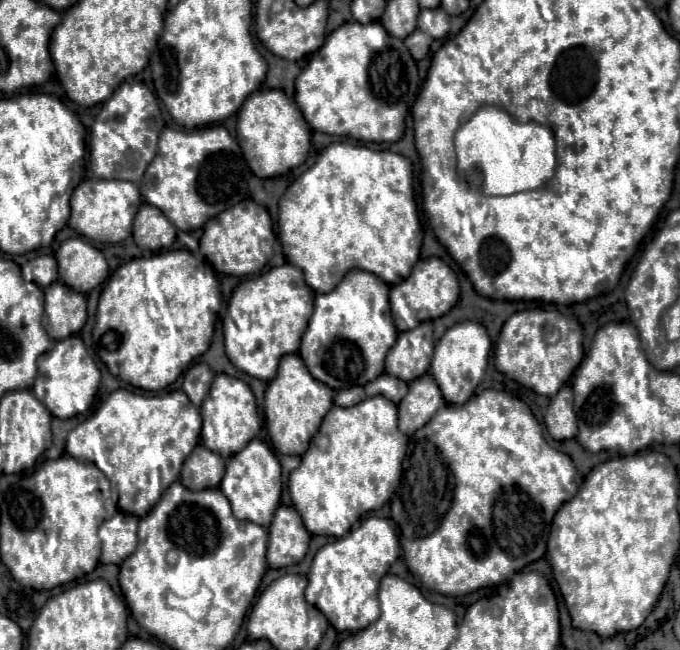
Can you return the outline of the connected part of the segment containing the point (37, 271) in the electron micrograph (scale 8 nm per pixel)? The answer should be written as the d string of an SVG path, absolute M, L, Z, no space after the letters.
M53 255L35 257L21 266L21 274L25 281L47 287L49 283L57 281L57 261Z

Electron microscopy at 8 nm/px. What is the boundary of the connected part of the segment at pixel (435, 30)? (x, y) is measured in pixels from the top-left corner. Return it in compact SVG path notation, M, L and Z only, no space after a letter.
M441 7L423 9L419 13L419 29L431 35L433 39L443 39L449 33L449 15Z

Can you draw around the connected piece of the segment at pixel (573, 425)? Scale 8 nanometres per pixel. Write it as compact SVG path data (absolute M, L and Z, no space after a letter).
M569 385L561 387L551 399L551 405L545 413L545 427L557 441L573 439L577 435L577 417L573 413L573 393Z

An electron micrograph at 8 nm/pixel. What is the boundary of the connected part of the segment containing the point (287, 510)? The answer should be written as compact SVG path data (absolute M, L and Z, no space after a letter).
M281 505L269 525L267 563L271 569L283 569L297 565L309 549L311 533L305 531L301 515L295 507Z

